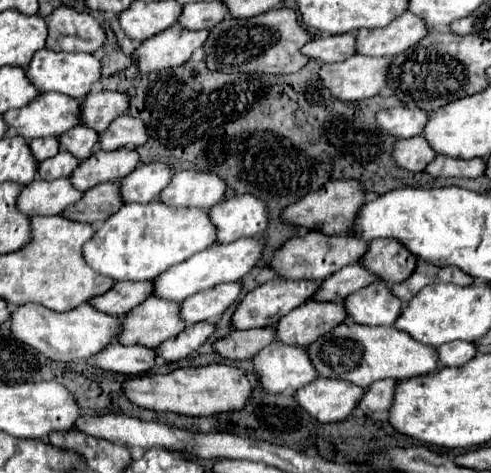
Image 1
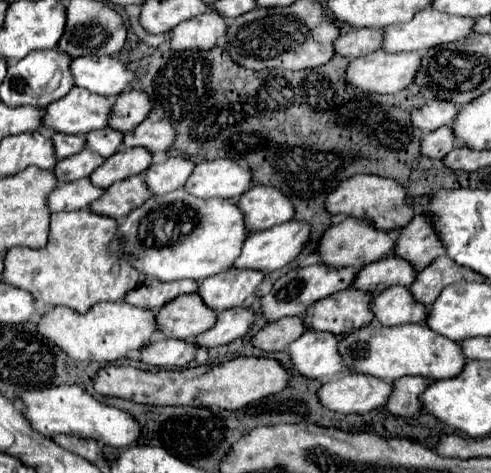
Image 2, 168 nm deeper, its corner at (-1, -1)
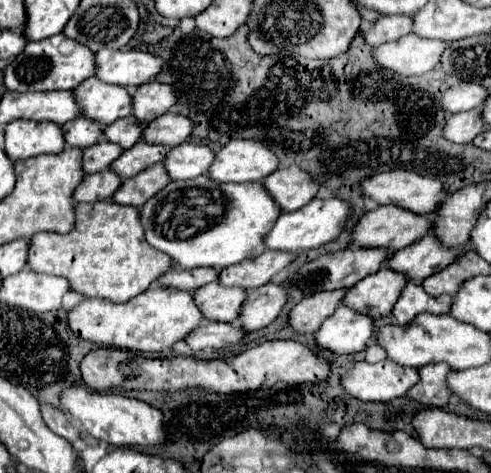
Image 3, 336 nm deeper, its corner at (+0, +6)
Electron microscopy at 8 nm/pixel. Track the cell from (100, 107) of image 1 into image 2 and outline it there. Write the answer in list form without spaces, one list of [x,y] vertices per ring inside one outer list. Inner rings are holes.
[[[125,90],[115,98],[107,126],[117,132],[129,132],[145,120],[149,110],[151,102],[147,100],[147,94],[143,94],[141,90]]]

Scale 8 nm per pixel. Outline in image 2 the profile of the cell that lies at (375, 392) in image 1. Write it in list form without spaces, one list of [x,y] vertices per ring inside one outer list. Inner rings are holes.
[[[403,376],[393,382],[391,396],[385,404],[385,410],[393,416],[417,416],[419,414],[419,392],[427,388],[431,380],[427,378],[417,378],[417,376]]]

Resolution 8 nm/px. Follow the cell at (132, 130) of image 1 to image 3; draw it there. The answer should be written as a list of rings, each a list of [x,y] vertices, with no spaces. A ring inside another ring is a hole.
[[[174,111],[156,117],[156,121],[152,121],[146,129],[144,129],[144,141],[146,143],[158,143],[158,145],[166,145],[166,147],[176,147],[184,141],[190,139],[194,129],[194,121],[190,117],[178,115]]]

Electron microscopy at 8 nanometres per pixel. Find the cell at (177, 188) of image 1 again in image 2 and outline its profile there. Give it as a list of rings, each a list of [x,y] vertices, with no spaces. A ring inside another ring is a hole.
[[[211,160],[195,166],[183,190],[197,198],[239,198],[251,188],[251,172],[233,160]]]

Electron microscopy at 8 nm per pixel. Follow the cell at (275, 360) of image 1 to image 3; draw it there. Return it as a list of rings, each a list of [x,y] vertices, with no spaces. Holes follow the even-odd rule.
[[[340,305],[332,317],[322,323],[322,329],[314,335],[318,345],[332,353],[358,353],[372,339],[376,331],[374,319],[362,311],[354,311]]]

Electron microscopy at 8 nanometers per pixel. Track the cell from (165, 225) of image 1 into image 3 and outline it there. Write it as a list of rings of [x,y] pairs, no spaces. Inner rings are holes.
[[[208,175],[188,181],[172,181],[140,209],[146,241],[168,253],[176,267],[224,269],[264,253],[264,237],[272,231],[282,209],[262,181],[218,183]]]

